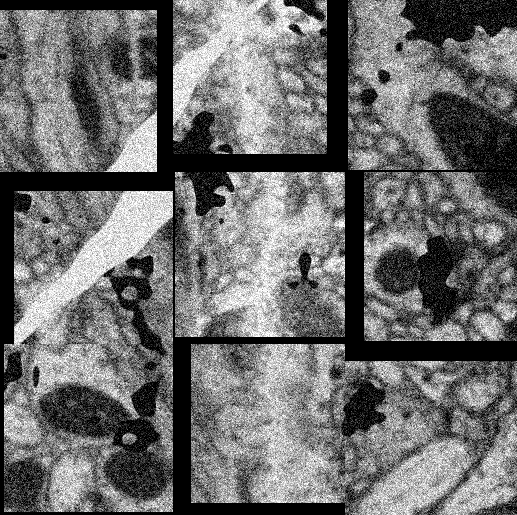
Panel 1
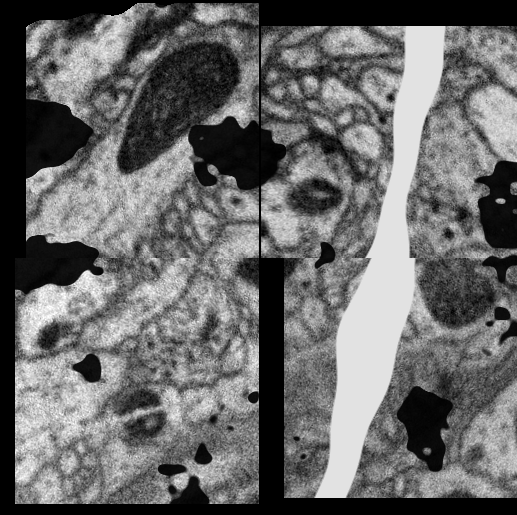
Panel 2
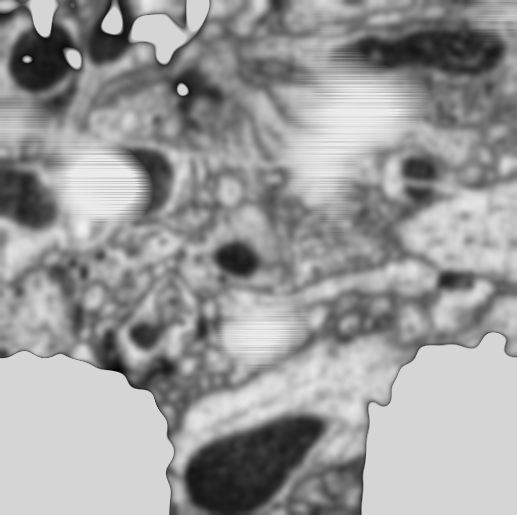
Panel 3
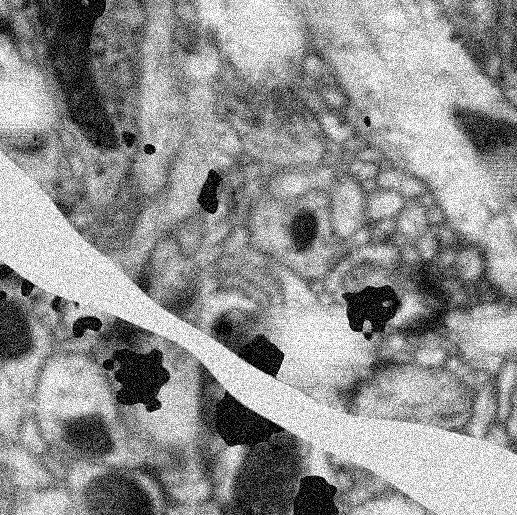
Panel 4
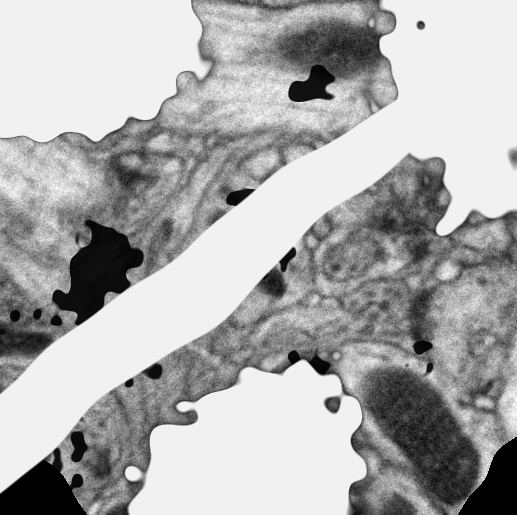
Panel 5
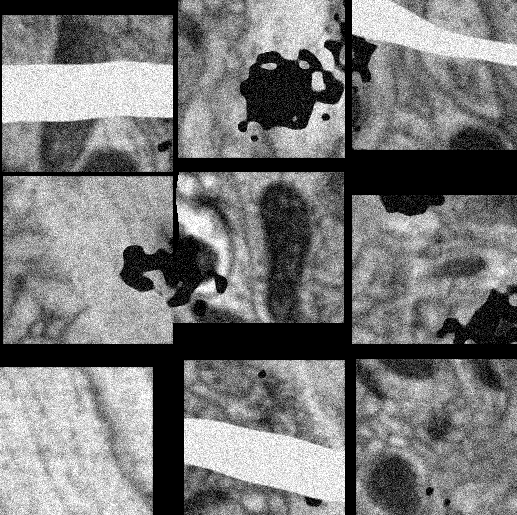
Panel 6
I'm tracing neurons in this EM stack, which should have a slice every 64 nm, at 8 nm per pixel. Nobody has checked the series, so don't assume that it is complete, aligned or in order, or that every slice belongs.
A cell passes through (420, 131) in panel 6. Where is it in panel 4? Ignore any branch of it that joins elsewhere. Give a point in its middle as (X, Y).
(27, 472)

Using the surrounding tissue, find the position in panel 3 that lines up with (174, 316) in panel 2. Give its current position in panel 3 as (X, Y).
(354, 259)

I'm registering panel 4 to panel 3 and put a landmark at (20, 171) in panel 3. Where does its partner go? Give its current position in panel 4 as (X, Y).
(237, 495)

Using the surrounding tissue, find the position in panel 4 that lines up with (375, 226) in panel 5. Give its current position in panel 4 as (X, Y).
(413, 277)

